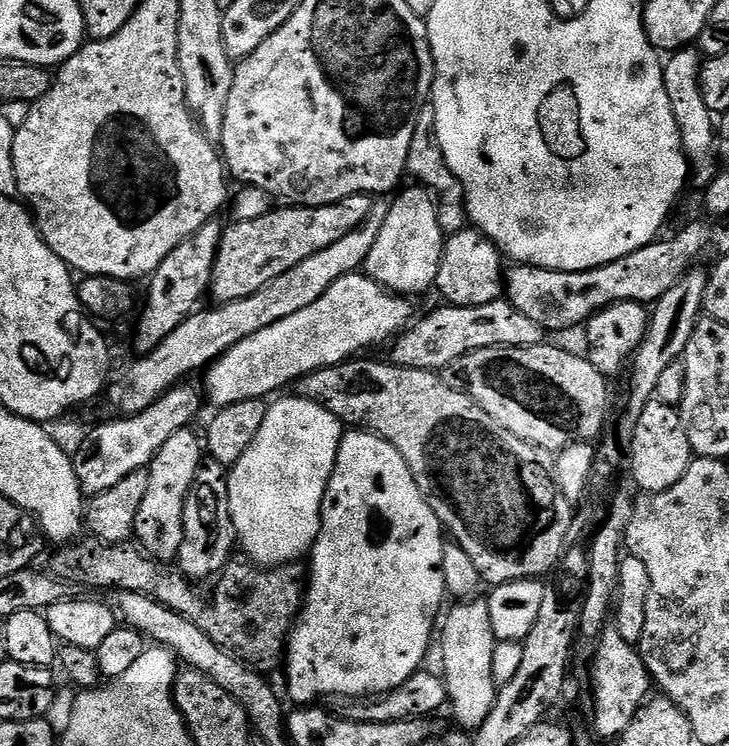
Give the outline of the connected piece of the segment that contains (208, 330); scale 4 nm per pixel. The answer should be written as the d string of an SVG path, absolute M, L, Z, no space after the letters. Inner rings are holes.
M377 199L370 214L366 214L366 218L362 218L360 225L350 230L350 234L338 238L334 246L318 250L318 254L310 254L306 262L298 262L294 270L274 278L274 282L262 286L258 294L250 294L250 298L238 298L229 304L212 306L209 312L193 312L186 318L186 322L182 322L182 326L178 326L178 330L174 330L174 334L170 334L170 338L166 338L166 342L162 342L162 346L158 346L158 350L133 359L133 364L117 380L115 377L107 385L106 397L109 406L116 411L113 413L133 416L146 410L170 389L177 387L183 381L180 380L183 376L207 369L209 364L226 354L226 350L250 338L250 334L258 334L258 330L266 330L266 326L274 326L274 322L282 322L282 318L290 318L290 314L298 314L298 310L318 302L318 298L322 298L322 294L326 294L326 290L330 290L338 278L346 278L346 274L361 271L370 250L374 250L374 241L382 231L382 222L386 222L388 205L387 199Z

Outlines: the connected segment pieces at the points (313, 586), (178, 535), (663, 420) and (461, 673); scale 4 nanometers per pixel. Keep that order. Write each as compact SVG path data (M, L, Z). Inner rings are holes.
M348 430L340 440L338 458L334 462L334 470L330 474L330 482L326 486L326 494L320 511L320 533L316 543L310 549L312 556L312 572L306 576L306 591L300 615L292 625L286 645L286 668L288 664L288 696L293 705L308 706L315 696L348 696L347 698L367 698L380 696L383 692L393 692L425 667L424 659L428 656L428 647L433 647L434 633L438 628L438 617L441 615L440 603L446 600L444 575L442 574L442 558L446 532L442 527L438 514L430 506L430 502L418 490L418 482L414 482L414 474L410 474L410 466L406 466L406 458L394 450L390 442L377 436L371 430Z
M186 427L174 434L174 438L170 438L170 442L166 442L166 446L158 450L158 454L147 467L150 486L146 490L146 498L142 498L142 507L138 509L135 539L139 547L157 562L175 561L182 546L186 498L190 486L194 486L194 478L202 463L202 440L192 431L191 427Z
M653 398L642 411L642 416L638 420L637 429L634 430L630 441L632 447L632 458L630 454L630 464L632 460L632 480L641 489L641 493L665 492L686 474L686 470L692 464L694 453L690 446L690 438L686 438L686 426L682 426L682 418L679 411L673 405L663 404L661 400Z
M469 598L463 602L453 603L451 606L453 608L449 610L448 617L446 617L447 612L443 617L442 631L438 636L440 656L444 659L442 675L444 677L444 683L448 686L450 709L452 708L453 714L456 715L462 727L475 730L482 726L482 722L488 717L496 701L498 686L494 682L494 674L492 671L494 670L494 646L498 641L494 630L490 626L490 610L488 609L487 599Z

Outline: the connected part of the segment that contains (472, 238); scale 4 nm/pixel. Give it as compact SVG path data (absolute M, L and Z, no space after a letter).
M475 226L463 228L458 234L447 237L442 250L442 262L434 285L445 305L453 308L486 306L486 302L501 299L506 292L506 260L499 248Z

